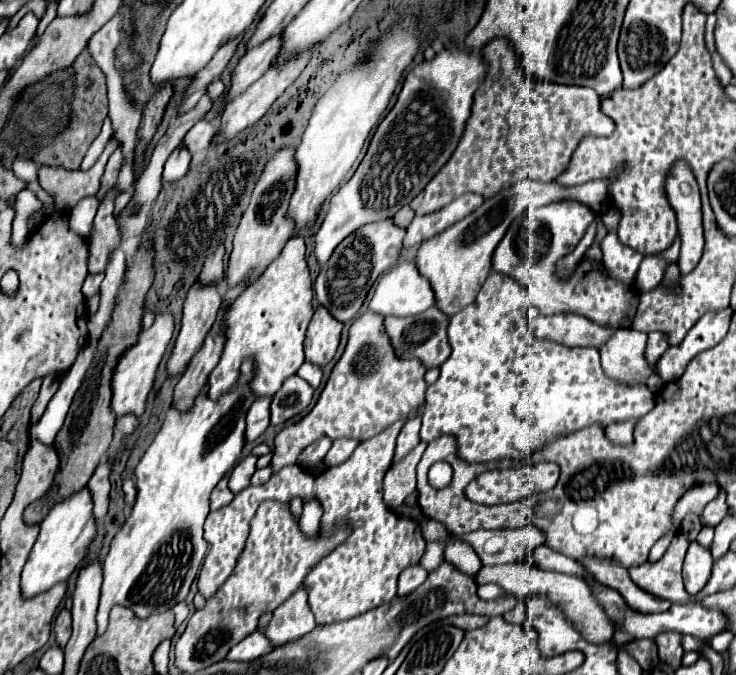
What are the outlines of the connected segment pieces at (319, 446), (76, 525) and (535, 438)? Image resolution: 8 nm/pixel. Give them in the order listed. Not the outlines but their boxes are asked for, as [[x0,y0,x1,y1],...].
[[297,437,331,469],[21,487,97,597],[421,271,655,463]]

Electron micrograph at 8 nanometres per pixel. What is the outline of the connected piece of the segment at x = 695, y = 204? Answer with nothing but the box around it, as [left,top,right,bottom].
[665,161,703,273]

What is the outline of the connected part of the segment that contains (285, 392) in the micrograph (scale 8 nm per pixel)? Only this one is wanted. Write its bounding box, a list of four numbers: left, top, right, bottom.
[271,377,313,425]

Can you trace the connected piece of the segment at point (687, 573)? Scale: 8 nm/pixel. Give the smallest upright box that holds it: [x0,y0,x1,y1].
[683,541,713,595]

